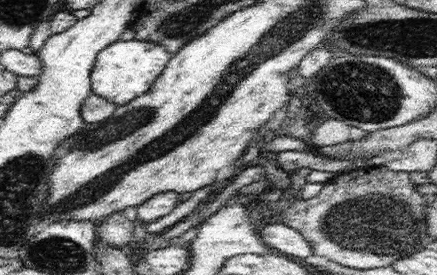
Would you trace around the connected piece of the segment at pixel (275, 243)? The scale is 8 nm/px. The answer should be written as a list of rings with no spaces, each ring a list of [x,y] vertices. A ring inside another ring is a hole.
[[[271,221],[260,233],[263,242],[275,253],[302,259],[313,254],[310,244],[302,237],[302,233],[298,233],[283,223]]]

